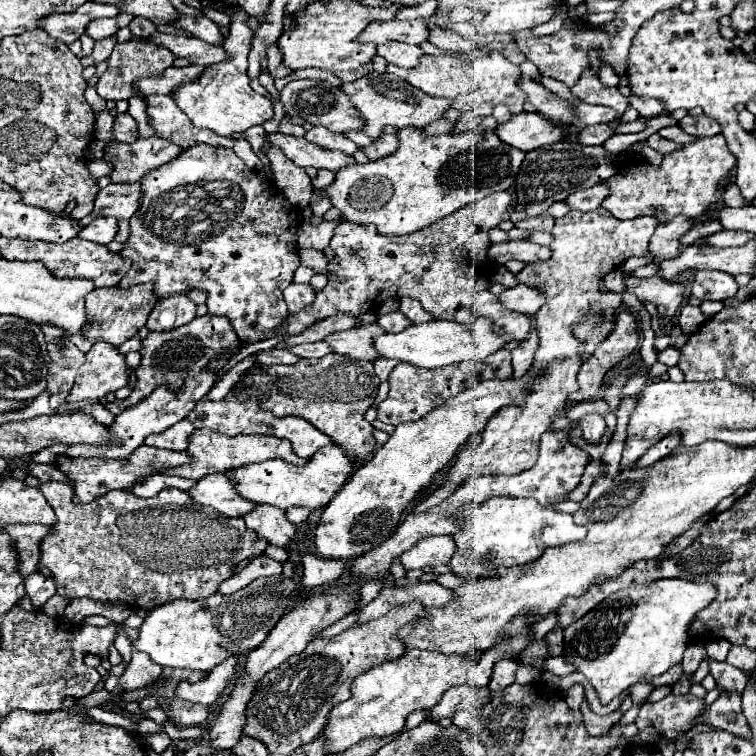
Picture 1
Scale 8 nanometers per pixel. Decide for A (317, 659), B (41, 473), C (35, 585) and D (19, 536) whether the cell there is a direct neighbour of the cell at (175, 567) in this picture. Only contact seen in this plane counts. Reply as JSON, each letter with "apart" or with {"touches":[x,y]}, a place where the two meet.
{"A":"apart","B":{"touches":[57,481]},"C":{"touches":[55,583]},"D":{"touches":[40,547]}}

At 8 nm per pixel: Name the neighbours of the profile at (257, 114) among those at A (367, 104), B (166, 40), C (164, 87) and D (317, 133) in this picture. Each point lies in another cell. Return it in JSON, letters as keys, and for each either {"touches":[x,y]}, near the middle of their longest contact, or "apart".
{"A":"apart","B":{"touches":[225,60]},"C":{"touches":[190,81]},"D":"apart"}

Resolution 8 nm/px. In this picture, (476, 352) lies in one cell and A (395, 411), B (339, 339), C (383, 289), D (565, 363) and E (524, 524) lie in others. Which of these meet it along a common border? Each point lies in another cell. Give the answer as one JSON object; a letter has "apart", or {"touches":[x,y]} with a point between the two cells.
{"A":{"touches":[427,367]},"B":{"touches":[374,344]},"C":{"touches":[455,321]},"D":"apart","E":"apart"}

